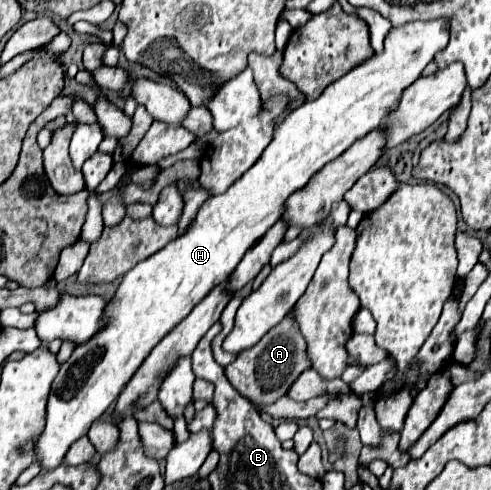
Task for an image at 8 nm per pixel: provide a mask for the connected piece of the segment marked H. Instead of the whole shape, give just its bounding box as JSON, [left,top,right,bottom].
[34,19,450,469]

